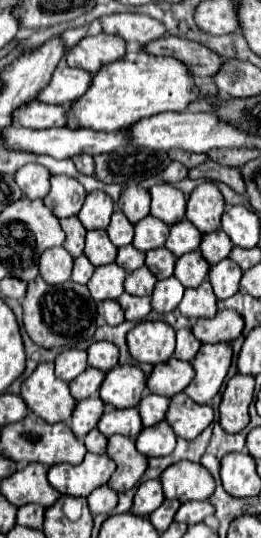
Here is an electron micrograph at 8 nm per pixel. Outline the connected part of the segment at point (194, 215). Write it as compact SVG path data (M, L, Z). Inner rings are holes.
M215 182L199 184L191 192L191 198L187 200L187 218L203 234L213 232L221 226L223 210L225 210L225 200Z

